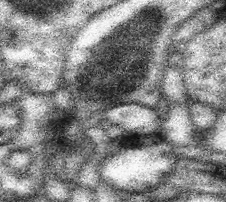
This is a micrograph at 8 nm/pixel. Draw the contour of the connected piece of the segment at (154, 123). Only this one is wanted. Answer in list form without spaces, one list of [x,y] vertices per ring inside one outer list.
[[[140,104],[114,105],[102,114],[102,118],[112,126],[122,128],[125,140],[132,136],[155,133],[162,125],[154,109]]]

